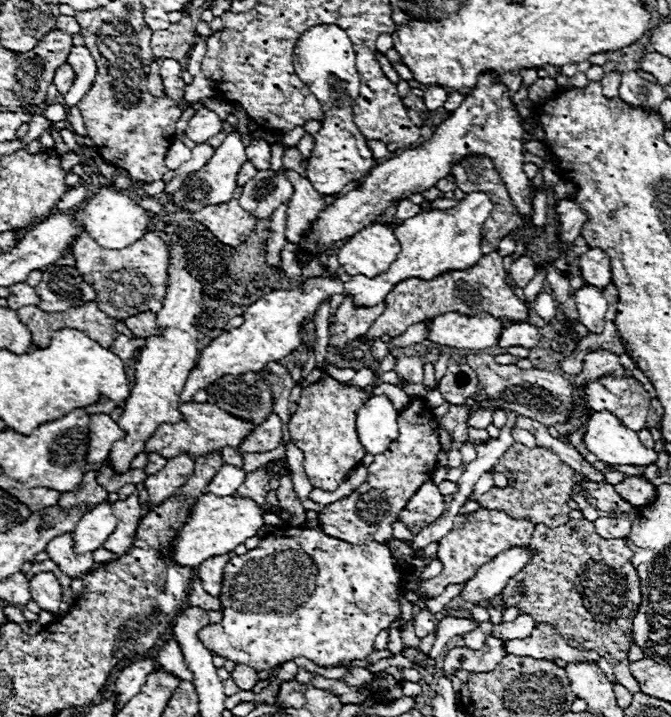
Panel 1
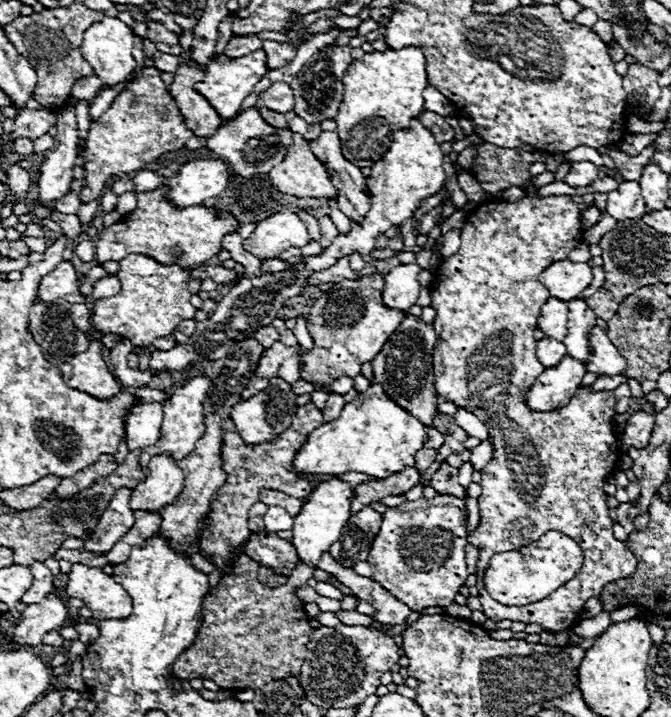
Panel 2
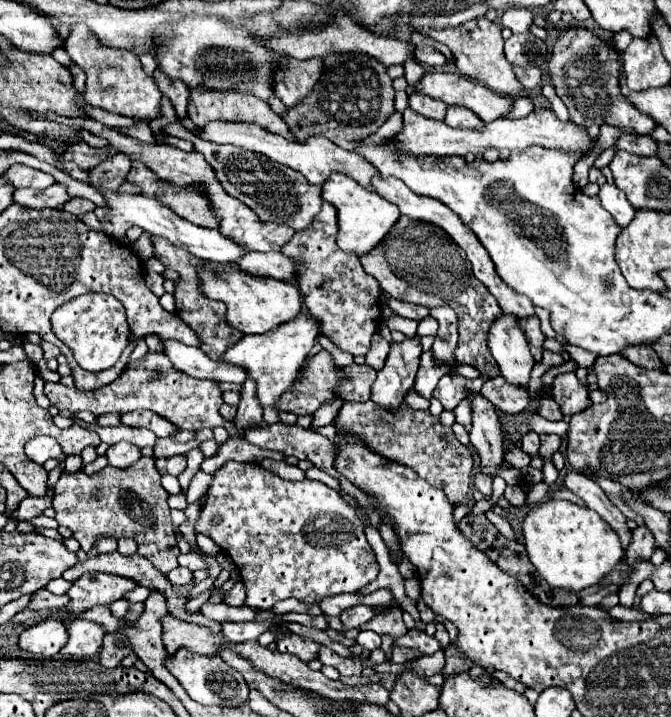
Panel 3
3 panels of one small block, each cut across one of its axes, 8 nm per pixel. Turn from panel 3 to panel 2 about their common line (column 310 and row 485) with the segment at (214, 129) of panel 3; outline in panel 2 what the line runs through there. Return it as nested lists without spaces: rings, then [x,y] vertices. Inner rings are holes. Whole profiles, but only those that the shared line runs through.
[[[158,454],[148,464],[146,478],[132,490],[130,508],[156,512],[170,504],[184,488],[184,472],[168,454]]]

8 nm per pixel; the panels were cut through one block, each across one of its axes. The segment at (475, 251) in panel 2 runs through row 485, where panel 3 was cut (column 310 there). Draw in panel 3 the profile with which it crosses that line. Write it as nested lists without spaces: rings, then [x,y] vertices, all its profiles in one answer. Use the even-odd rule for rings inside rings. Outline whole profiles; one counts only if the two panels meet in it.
[[[230,460],[214,474],[214,482],[206,494],[194,530],[196,534],[210,536],[234,562],[246,584],[246,606],[250,608],[272,608],[286,598],[318,604],[328,596],[358,592],[378,576],[378,562],[364,536],[364,526],[336,490],[316,480],[282,480],[256,462]],[[212,516],[220,516],[222,522],[216,526],[210,524]]]

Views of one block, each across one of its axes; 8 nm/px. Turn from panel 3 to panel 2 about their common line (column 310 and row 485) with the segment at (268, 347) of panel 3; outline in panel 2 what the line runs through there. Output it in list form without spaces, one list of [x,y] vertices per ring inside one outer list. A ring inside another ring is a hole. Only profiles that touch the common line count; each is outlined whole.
[[[332,478],[328,482],[320,482],[310,496],[306,498],[302,512],[294,516],[294,528],[292,528],[292,546],[296,548],[300,560],[312,568],[318,566],[320,558],[328,548],[340,538],[344,524],[350,518],[350,502],[354,494],[346,482],[340,482],[338,478]]]

